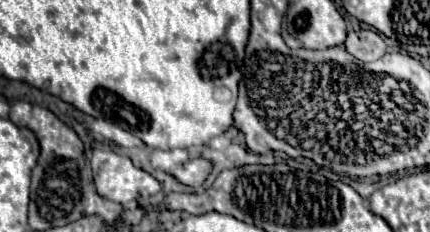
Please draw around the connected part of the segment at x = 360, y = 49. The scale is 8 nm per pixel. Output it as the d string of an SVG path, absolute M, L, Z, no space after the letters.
M371 29L349 31L347 39L345 39L345 47L359 61L375 61L375 59L383 57L387 51L383 37Z

